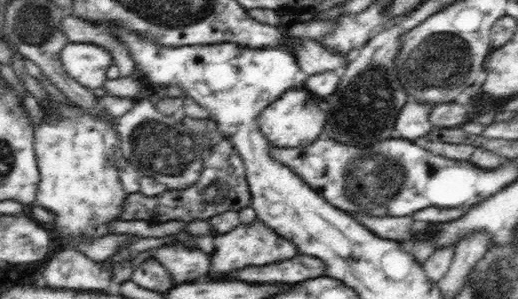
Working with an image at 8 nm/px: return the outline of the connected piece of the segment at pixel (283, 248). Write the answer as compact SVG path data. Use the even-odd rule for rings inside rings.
M259 217L246 225L239 223L229 232L216 234L213 243L217 246L217 250L211 256L211 272L213 270L225 272L225 270L233 270L233 268L271 264L271 262L279 262L279 260L289 260L297 254L297 246L293 242L271 230Z

